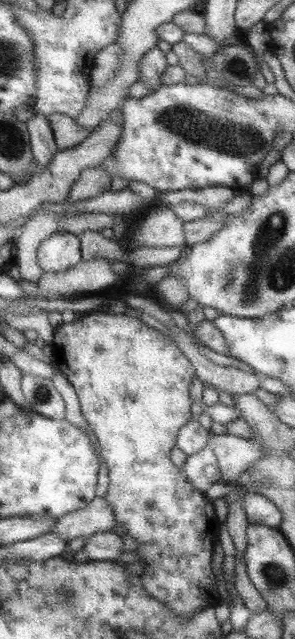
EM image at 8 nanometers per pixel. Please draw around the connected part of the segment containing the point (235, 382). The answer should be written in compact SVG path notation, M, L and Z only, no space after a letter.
M177 324L168 328L171 331L172 340L191 360L196 371L196 377L201 381L217 386L219 389L231 395L244 393L254 394L260 388L259 380L261 376L259 373L255 371L248 373L243 369L217 365L201 353L183 328L178 327Z

